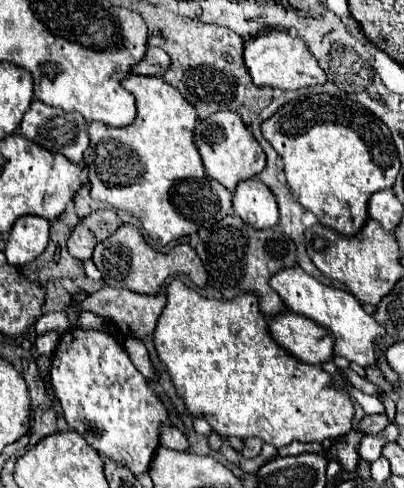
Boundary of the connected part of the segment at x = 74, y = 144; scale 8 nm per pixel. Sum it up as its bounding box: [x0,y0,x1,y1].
[20,101,88,163]

